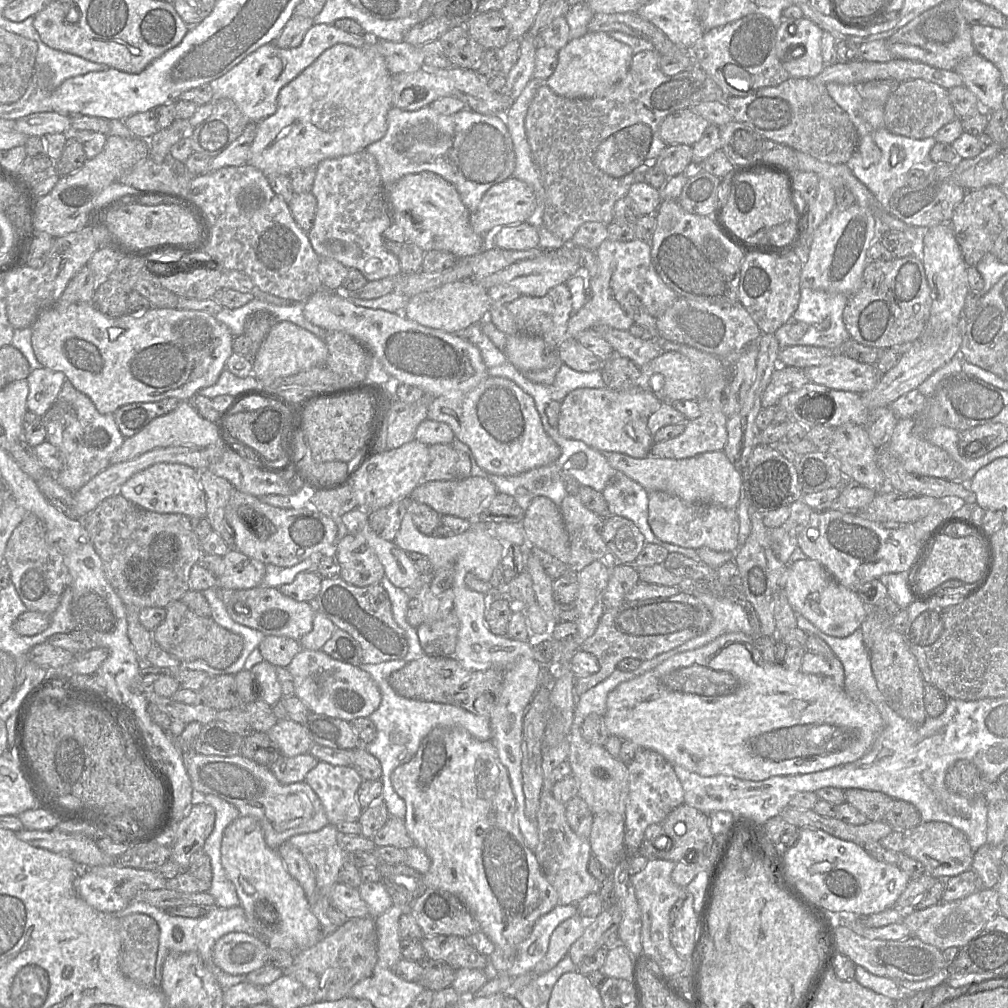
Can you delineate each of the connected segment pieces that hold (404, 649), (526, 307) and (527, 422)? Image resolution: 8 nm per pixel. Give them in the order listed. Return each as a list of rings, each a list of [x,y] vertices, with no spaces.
[[[340,576],[322,578],[320,592],[313,604],[316,611],[323,613],[336,627],[348,632],[360,644],[363,664],[399,660],[408,653],[407,634],[395,621],[389,595],[381,583],[358,587]]]
[[[566,283],[560,284],[541,297],[521,295],[506,304],[491,304],[488,320],[505,335],[526,333],[541,337],[551,348],[557,349],[565,340],[568,321],[572,311],[572,295]]]
[[[489,375],[477,387],[465,394],[450,394],[435,398],[429,405],[427,419],[448,424],[455,437],[472,451],[479,467],[498,476],[514,476],[549,465],[561,455],[559,445],[545,432],[534,399],[513,381]]]

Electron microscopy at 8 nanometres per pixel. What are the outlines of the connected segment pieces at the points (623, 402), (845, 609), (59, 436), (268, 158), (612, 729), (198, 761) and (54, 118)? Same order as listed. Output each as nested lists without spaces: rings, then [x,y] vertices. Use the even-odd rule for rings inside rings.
[[[581,388],[570,392],[561,402],[557,430],[567,439],[584,442],[602,453],[618,452],[632,458],[649,456],[654,444],[648,429],[649,417],[659,409],[661,401],[641,388],[619,392],[604,388]]]
[[[808,558],[788,567],[783,590],[795,614],[802,615],[823,633],[837,638],[847,637],[859,629],[868,611],[857,592],[842,586],[819,562]]]
[[[70,381],[63,384],[51,408],[44,414],[46,440],[61,454],[62,469],[55,474],[57,481],[72,493],[110,465],[110,459],[125,437],[120,432],[113,414],[101,414],[91,399],[78,391]]]
[[[373,41],[364,47],[332,46],[279,91],[276,112],[258,122],[247,164],[264,175],[289,175],[295,168],[366,149],[387,131],[391,78]]]
[[[731,632],[717,637],[708,644],[676,654],[654,669],[632,680],[619,684],[607,697],[606,712],[603,716],[610,735],[628,740],[640,748],[653,750],[662,755],[670,764],[679,765],[700,776],[727,775],[743,780],[762,781],[773,776],[807,774],[854,762],[861,758],[873,745],[883,727],[877,707],[869,701],[858,701],[850,697],[844,687],[832,679],[786,669],[783,665],[765,662],[753,646],[753,638],[742,632]]]
[[[188,751],[184,753],[184,763],[194,791],[215,795],[233,804],[241,816],[255,818],[266,844],[273,850],[294,835],[316,832],[329,824],[322,802],[305,781],[282,784],[270,768],[241,755],[224,757]]]
[[[41,112],[31,114],[15,121],[16,130],[28,137],[45,137],[50,134],[69,134],[71,132],[71,116],[57,112]]]

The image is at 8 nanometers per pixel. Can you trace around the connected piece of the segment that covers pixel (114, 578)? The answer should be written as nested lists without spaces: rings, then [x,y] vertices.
[[[118,493],[103,500],[82,519],[82,524],[102,561],[107,580],[127,609],[165,608],[169,603],[179,600],[190,589],[190,571],[200,561],[202,548],[189,517],[143,509]]]

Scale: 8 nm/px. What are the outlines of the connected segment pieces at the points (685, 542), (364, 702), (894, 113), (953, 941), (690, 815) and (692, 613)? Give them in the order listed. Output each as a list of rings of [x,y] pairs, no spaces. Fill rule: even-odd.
[[[650,492],[648,523],[654,535],[663,542],[698,550],[707,547],[718,552],[739,549],[739,522],[736,509],[713,504],[691,504],[665,492]]]
[[[301,648],[287,669],[293,676],[295,696],[310,712],[351,722],[369,717],[381,703],[381,692],[369,673],[359,666],[335,660],[322,650]]]
[[[922,79],[897,84],[884,105],[884,127],[893,134],[913,139],[933,137],[941,127],[955,118],[948,90]]]
[[[981,888],[975,893],[952,902],[942,902],[925,908],[904,912],[903,923],[908,927],[911,936],[919,938],[926,944],[944,951],[949,947],[962,948],[969,943],[985,924],[999,913],[998,893],[996,888]]]
[[[685,803],[673,809],[661,823],[664,831],[663,837],[656,841],[656,848],[643,840],[637,854],[647,860],[668,860],[683,862],[685,864],[697,863],[700,859],[709,858],[714,841],[710,830],[708,815]]]
[[[684,592],[666,598],[624,601],[616,608],[605,610],[593,635],[580,646],[580,650],[597,658],[599,670],[588,677],[575,678],[576,695],[581,696],[607,679],[621,660],[650,660],[702,635],[711,622],[712,614],[709,609],[698,598]]]

